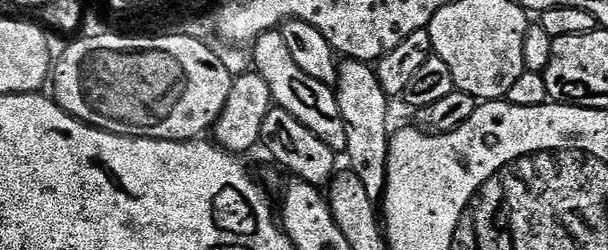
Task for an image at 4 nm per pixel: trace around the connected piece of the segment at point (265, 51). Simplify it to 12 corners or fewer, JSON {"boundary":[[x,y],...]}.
{"boundary":[[279,31],[250,49],[273,102],[331,149],[347,150],[333,86],[294,63]]}

